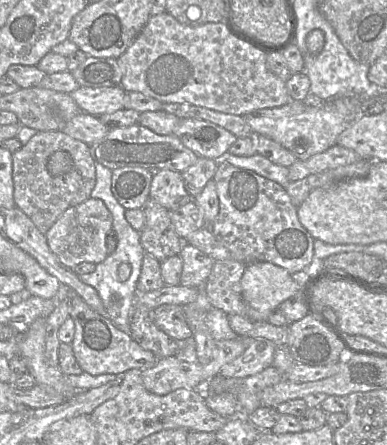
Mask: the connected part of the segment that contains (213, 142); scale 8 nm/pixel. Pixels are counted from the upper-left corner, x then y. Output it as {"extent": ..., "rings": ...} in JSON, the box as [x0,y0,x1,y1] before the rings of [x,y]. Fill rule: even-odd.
{"extent":[172,118,238,161],"rings":[[[195,118],[181,119],[172,134],[198,157],[212,158],[216,161],[223,159],[238,138],[221,126]]]}

